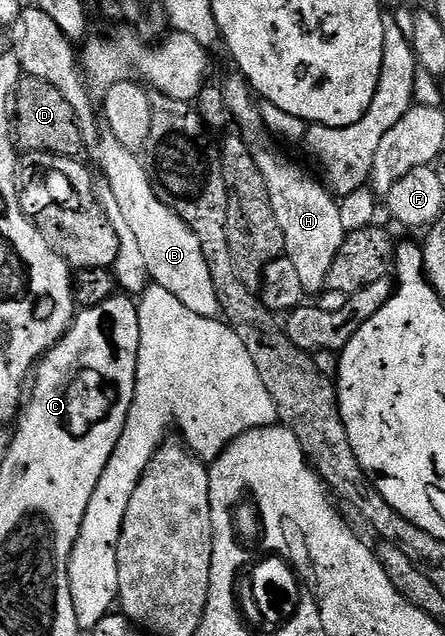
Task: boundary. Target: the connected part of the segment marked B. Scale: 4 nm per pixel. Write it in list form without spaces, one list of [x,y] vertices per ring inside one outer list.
[[[110,131],[104,132],[104,137],[101,137],[98,138],[99,161],[103,164],[105,183],[113,191],[113,199],[117,199],[117,207],[121,207],[122,224],[133,231],[137,244],[141,246],[145,267],[149,267],[152,282],[165,287],[169,295],[177,295],[177,299],[181,299],[189,311],[202,317],[218,318],[221,310],[217,291],[213,288],[213,275],[209,275],[209,263],[205,263],[205,251],[201,251],[197,235],[161,201],[140,154],[117,143]]]

